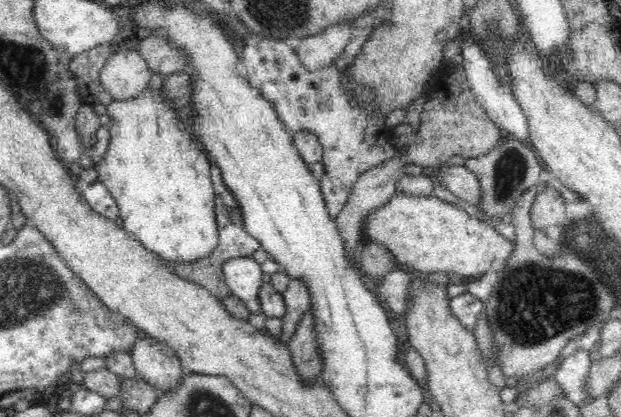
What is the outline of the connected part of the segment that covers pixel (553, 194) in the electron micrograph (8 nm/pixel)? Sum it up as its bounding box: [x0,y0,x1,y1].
[531,184,568,235]

